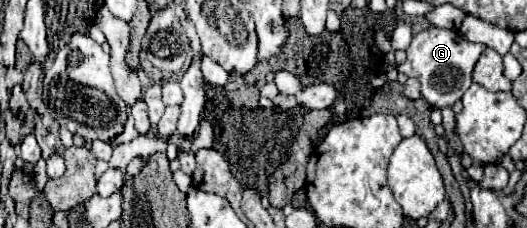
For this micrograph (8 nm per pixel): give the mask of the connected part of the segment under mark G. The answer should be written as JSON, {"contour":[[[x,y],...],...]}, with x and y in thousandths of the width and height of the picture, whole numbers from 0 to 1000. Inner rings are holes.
{"contour":[[[829,114],[806,123],[784,158],[780,202],[772,211],[772,263],[765,276],[729,276],[727,316],[751,298],[759,320],[784,333],[799,360],[803,430],[825,474],[856,474],[894,368],[894,316],[905,254],[920,219],[917,193],[890,184],[860,132],[841,132]]]}

